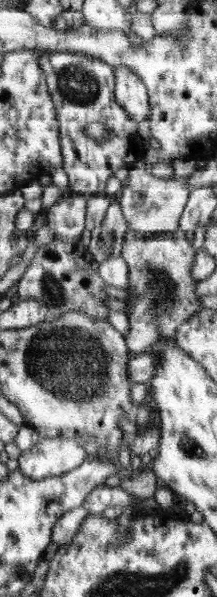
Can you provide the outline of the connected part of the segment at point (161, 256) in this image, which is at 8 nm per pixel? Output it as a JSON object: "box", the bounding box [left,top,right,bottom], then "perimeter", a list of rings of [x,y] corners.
{"box":[119,228,201,354],"perimeter":[[[127,228],[119,255],[127,264],[128,316],[126,347],[135,354],[150,352],[161,337],[173,339],[177,329],[201,310],[199,297],[194,292],[197,281],[191,276],[195,251],[180,230],[162,235],[141,236]]]}

